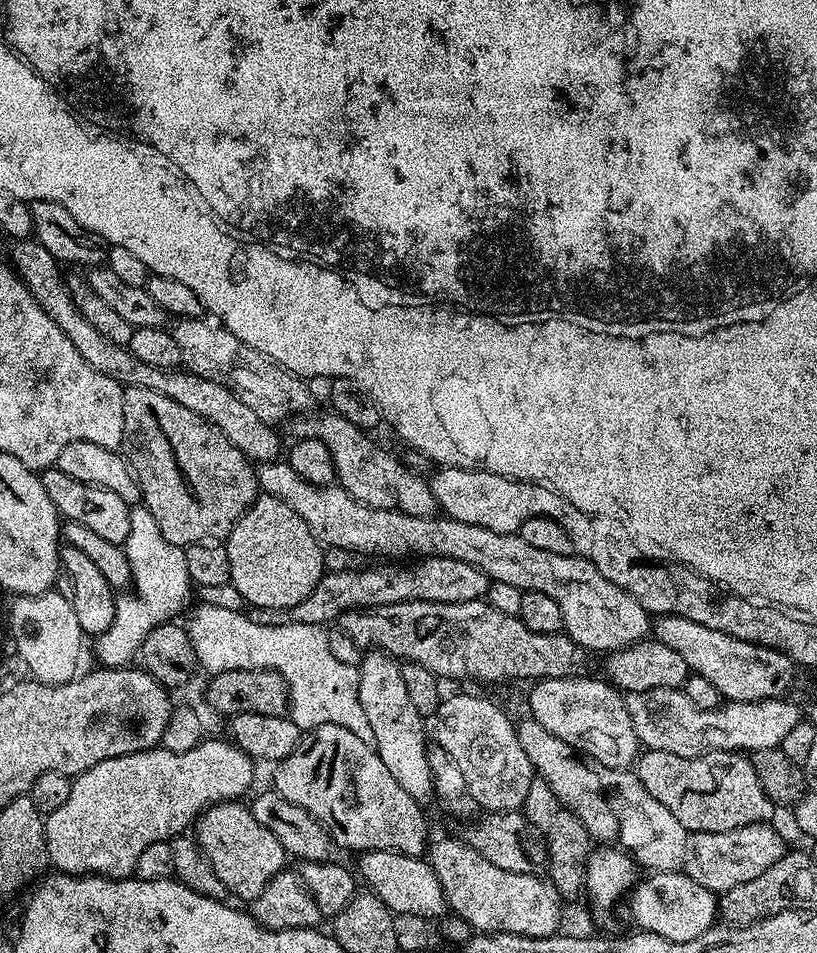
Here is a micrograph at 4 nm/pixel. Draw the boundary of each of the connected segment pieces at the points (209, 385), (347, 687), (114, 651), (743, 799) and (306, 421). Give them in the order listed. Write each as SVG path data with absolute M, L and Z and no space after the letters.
M35 239L18 240L11 247L11 267L30 290L34 302L38 302L38 306L42 306L42 310L46 310L46 314L54 318L58 330L62 330L62 334L70 338L74 350L78 350L78 354L82 354L82 358L90 366L94 366L94 370L106 374L106 378L114 378L114 382L124 388L145 388L158 394L166 394L166 398L174 398L178 406L194 410L194 414L198 414L203 420L213 424L219 432L226 434L228 441L238 450L242 450L248 460L272 462L279 457L276 456L280 452L277 429L258 418L258 414L254 414L254 410L250 410L250 406L246 406L246 402L242 402L238 394L226 390L226 386L218 386L218 382L210 382L210 378L195 376L187 370L149 366L147 362L134 358L134 354L129 352L125 345L102 338L102 334L98 334L98 330L94 330L94 326L90 326L90 322L82 318L78 306L74 306L74 298L68 289L65 273L60 273L61 261L55 260L50 250L46 250L46 246L42 246Z
M197 603L195 607L187 613L189 616L186 627L190 642L194 646L196 663L203 671L205 668L208 674L215 674L226 670L268 668L272 672L277 672L288 683L287 715L302 730L311 730L323 724L333 724L350 730L350 734L354 734L358 738L372 741L374 730L370 730L370 721L366 718L366 710L362 710L362 702L358 698L359 667L346 662L338 662L338 658L334 658L334 654L330 651L329 629L327 627L319 624L258 626L245 618L241 612L218 610L218 606L201 603Z
M132 508L130 534L122 547L128 556L132 571L131 587L136 588L136 593L133 596L117 595L114 622L110 622L110 630L95 637L96 656L105 668L131 665L137 659L146 634L150 634L150 630L159 624L169 623L180 611L183 613L189 607L188 599L194 596L194 585L186 570L184 548L162 538L162 530L158 530L158 522L154 522L154 514L150 514L148 508Z
M648 750L635 761L634 771L642 786L691 832L729 832L773 819L772 800L766 790L762 790L762 782L758 782L758 774L747 755L705 752L679 756L662 750Z
M325 410L321 416L304 414L291 421L290 427L299 439L314 438L326 446L332 459L334 480L358 502L371 508L381 508L391 512L401 512L411 516L435 517L438 505L431 485L422 477L415 476L407 463L395 460L380 444L371 440L369 433L354 422Z

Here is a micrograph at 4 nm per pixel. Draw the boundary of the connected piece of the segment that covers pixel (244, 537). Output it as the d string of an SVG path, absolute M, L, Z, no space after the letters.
M267 494L257 495L254 503L238 518L236 525L230 529L226 537L226 547L230 558L230 582L246 598L248 604L263 608L289 608L298 606L326 571L326 552L320 541L310 534L310 526L286 506L278 498Z

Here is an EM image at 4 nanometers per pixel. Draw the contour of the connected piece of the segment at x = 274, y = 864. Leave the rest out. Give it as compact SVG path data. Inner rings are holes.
M225 802L210 806L197 818L194 835L202 854L206 854L210 866L214 866L214 874L222 878L233 897L245 902L256 900L285 867L286 853L282 842L258 823L247 803Z

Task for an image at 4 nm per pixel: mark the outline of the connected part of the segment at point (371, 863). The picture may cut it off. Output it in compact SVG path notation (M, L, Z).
M365 852L359 857L358 876L393 914L418 914L436 918L445 911L444 891L427 859L403 856L401 852Z

